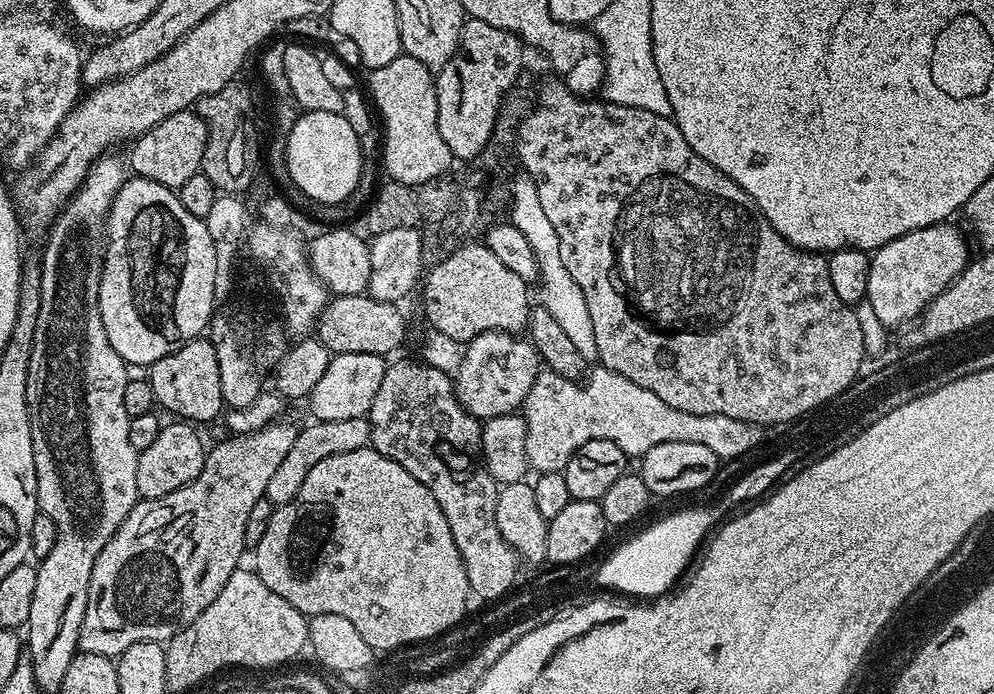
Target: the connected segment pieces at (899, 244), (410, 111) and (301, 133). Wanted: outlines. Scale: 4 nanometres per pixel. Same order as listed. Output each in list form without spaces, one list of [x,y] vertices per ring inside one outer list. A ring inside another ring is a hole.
[[[955,223],[931,224],[925,228],[914,230],[910,234],[902,234],[902,238],[894,238],[886,242],[886,246],[875,249],[871,253],[870,282],[868,283],[868,295],[866,299],[874,306],[878,319],[888,330],[894,330],[899,324],[915,321],[924,311],[927,304],[942,290],[949,288],[960,277],[962,269],[970,263],[968,256],[968,240],[955,228]]]
[[[401,54],[394,58],[394,62],[371,69],[367,75],[371,103],[379,119],[380,116],[384,119],[384,168],[389,172],[387,175],[399,184],[413,186],[445,175],[449,171],[448,163],[453,163],[454,157],[446,142],[442,142],[442,134],[438,134],[434,72],[418,59]]]
[[[304,112],[290,131],[285,158],[289,178],[303,194],[323,204],[340,204],[357,191],[360,184],[360,144],[354,126],[339,112]]]

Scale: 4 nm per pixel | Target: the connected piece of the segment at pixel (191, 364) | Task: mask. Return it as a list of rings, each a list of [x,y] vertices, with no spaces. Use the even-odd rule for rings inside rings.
[[[197,338],[186,342],[178,350],[166,354],[166,358],[158,358],[147,369],[146,378],[154,390],[154,398],[157,405],[168,412],[173,412],[173,417],[179,418],[184,422],[195,422],[197,425],[204,424],[207,420],[212,420],[220,411],[225,411],[226,405],[222,398],[222,374],[218,374],[218,354],[216,348],[212,345],[211,339]]]

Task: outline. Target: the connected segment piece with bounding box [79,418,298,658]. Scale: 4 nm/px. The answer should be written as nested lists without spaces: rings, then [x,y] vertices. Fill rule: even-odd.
[[[277,419],[257,432],[229,435],[229,440],[213,448],[211,445],[204,458],[202,474],[198,474],[194,482],[174,490],[174,494],[166,494],[166,498],[140,500],[132,507],[130,514],[126,514],[126,522],[118,526],[114,538],[102,546],[102,554],[98,554],[94,562],[79,651],[115,658],[124,653],[126,646],[134,646],[134,642],[167,642],[222,594],[222,586],[226,586],[230,574],[241,567],[246,552],[244,535],[250,509],[254,502],[265,499],[264,491],[270,477],[278,470],[282,458],[286,458],[290,446],[294,446],[297,425],[284,419]]]

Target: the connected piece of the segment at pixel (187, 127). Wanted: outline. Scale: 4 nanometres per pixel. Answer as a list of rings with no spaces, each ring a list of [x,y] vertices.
[[[185,110],[178,114],[170,114],[170,118],[162,118],[158,126],[146,130],[131,141],[132,153],[126,156],[126,164],[135,175],[179,190],[182,182],[194,178],[194,174],[201,171],[207,141],[208,123],[201,118],[199,112]]]

